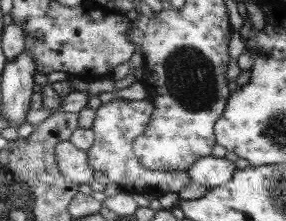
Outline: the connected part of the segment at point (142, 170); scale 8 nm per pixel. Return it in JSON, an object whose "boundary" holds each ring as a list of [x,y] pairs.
{"boundary":[[[117,96],[111,102],[101,104],[99,108],[96,108],[91,127],[92,133],[94,133],[94,142],[86,151],[86,157],[88,157],[88,167],[96,175],[104,174],[110,181],[109,184],[101,187],[105,197],[114,196],[120,192],[128,192],[130,194],[150,194],[150,196],[158,198],[166,192],[178,193],[178,190],[190,182],[186,171],[152,171],[142,166],[138,157],[134,156],[134,138],[145,132],[153,110],[153,105],[148,99],[130,101],[119,99]]]}

